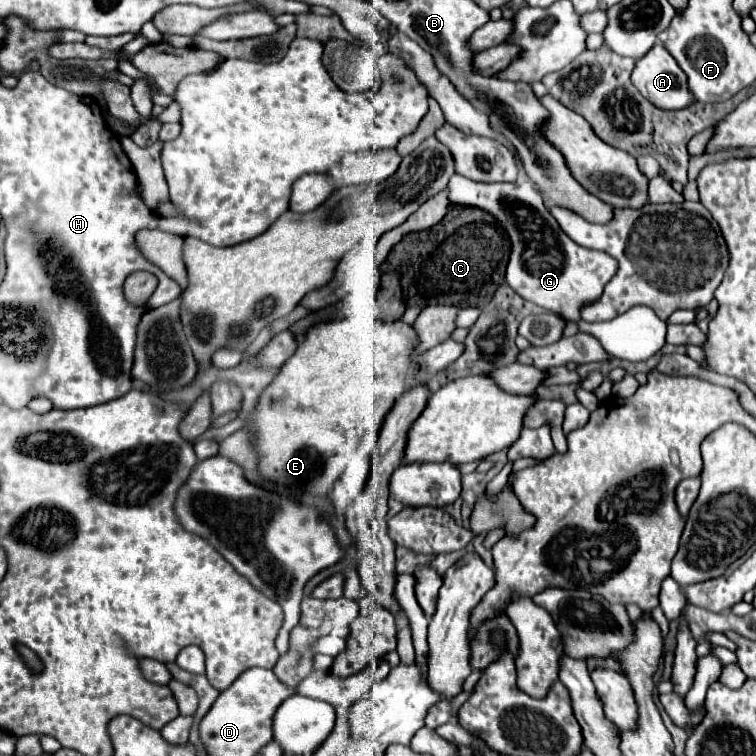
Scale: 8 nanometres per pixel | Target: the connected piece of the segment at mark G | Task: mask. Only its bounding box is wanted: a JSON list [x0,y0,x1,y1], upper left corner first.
[445,175,619,321]

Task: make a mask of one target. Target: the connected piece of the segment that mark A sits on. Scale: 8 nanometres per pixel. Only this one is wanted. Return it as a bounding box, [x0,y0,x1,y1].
[631,43,693,109]

